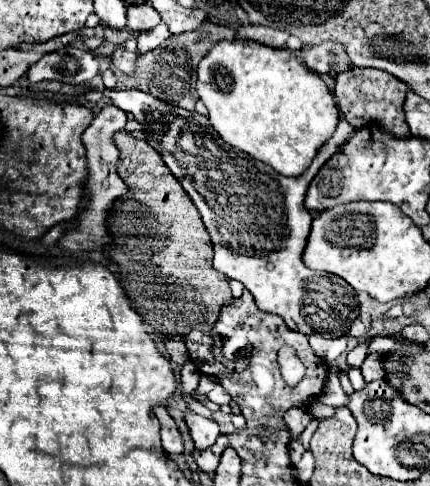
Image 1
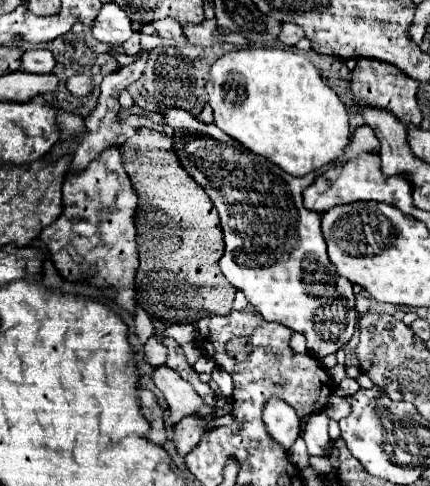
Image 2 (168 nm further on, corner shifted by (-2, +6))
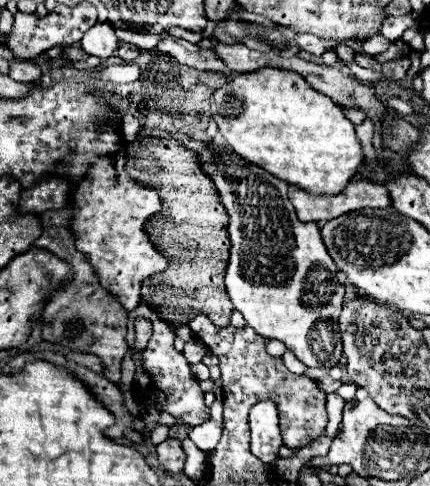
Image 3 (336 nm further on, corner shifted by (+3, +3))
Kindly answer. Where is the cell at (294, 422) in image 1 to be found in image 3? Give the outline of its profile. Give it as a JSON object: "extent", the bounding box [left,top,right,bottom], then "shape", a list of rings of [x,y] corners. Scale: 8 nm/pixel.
{"extent":[250,399,284,465],"shape":[[[264,399],[250,409],[250,431],[252,431],[250,451],[256,457],[260,457],[260,461],[272,465],[278,459],[278,449],[284,445],[278,407],[274,401]]]}

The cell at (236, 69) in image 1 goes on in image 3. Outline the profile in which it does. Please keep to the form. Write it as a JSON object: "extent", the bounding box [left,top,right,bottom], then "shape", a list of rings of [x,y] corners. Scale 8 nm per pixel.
{"extent":[210,67,364,193],"shape":[[[264,67],[252,73],[234,73],[220,89],[212,93],[210,103],[212,119],[218,123],[224,141],[238,155],[280,177],[282,181],[290,181],[310,193],[342,191],[364,159],[354,125],[344,117],[340,105],[336,105],[330,97],[324,97],[324,93],[316,93],[316,89],[312,89],[308,81],[294,71]]]}

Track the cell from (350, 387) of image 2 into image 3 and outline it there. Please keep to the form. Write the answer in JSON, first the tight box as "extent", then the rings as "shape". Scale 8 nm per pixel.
{"extent":[326,393,344,437],"shape":[[[330,393],[328,395],[328,427],[326,427],[326,433],[330,437],[334,437],[336,431],[338,431],[340,417],[342,417],[342,407],[344,407],[342,397],[338,393]]]}

